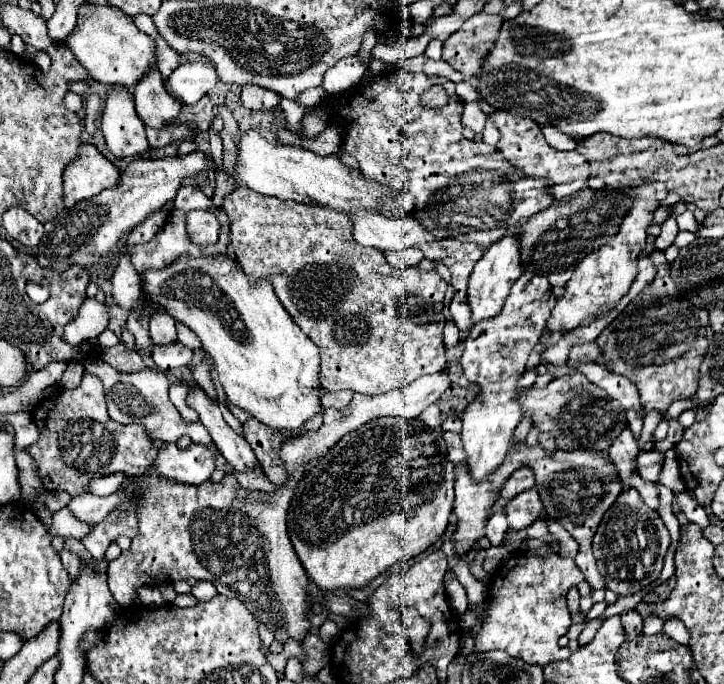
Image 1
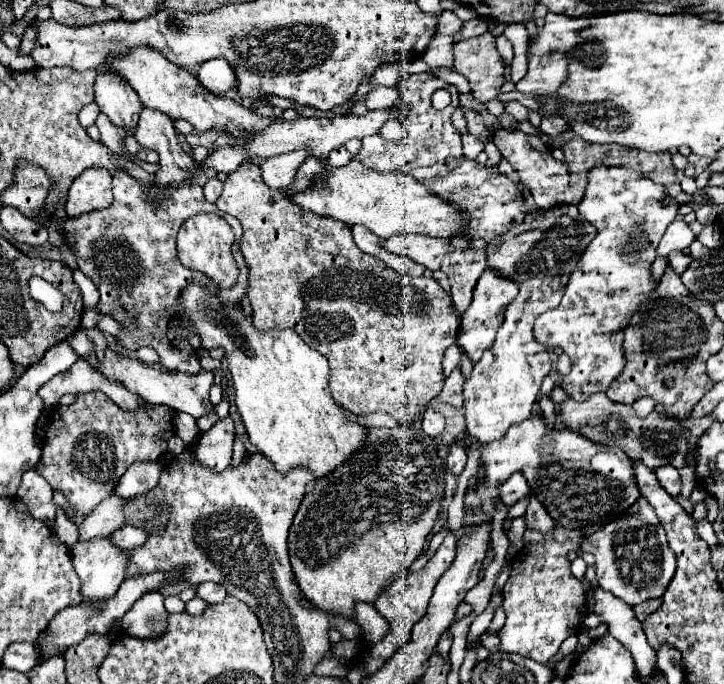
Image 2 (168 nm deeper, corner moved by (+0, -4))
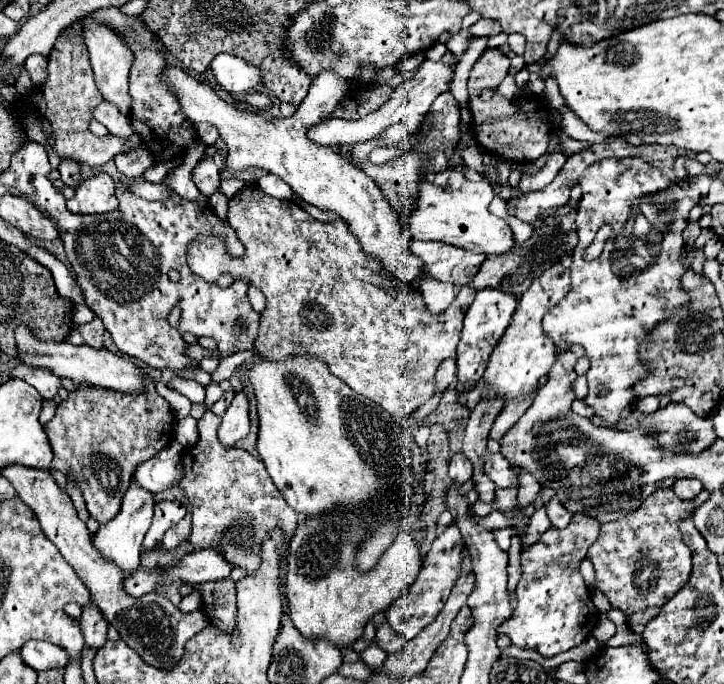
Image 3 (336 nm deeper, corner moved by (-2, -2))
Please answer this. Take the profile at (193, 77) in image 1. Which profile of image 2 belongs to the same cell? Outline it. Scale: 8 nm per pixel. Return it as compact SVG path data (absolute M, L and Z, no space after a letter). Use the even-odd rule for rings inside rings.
M223 59L205 61L197 71L197 79L213 95L221 95L235 87L235 73Z

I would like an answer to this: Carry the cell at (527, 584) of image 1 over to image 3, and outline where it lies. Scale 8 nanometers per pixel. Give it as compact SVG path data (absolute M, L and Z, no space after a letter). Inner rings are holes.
M579 513L565 529L549 529L537 545L521 553L523 577L517 585L517 609L515 615L499 627L499 633L507 635L513 645L533 649L543 657L569 651L591 635L599 621L599 611L579 573L579 563L585 559L599 531L601 523L595 517Z

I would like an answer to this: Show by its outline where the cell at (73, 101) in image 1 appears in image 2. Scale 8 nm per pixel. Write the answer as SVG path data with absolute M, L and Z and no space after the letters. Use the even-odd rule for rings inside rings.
M89 103L89 105L85 105L85 107L79 111L79 123L81 123L85 129L91 127L91 125L95 123L95 119L97 119L97 113L99 113L97 103Z

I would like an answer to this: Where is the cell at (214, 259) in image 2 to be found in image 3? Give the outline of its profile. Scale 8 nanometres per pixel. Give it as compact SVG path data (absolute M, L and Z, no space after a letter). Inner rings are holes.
M257 185L245 187L229 199L229 225L245 245L243 257L227 255L223 239L205 237L191 243L187 263L209 283L215 283L219 275L229 274L235 280L245 279L249 285L255 285L267 297L267 307L261 313L259 337L255 341L255 351L263 359L281 361L293 355L317 357L327 363L331 375L345 381L353 391L379 403L393 417L405 417L433 397L435 371L445 359L457 357L463 315L477 291L467 285L461 287L453 305L435 317L427 311L421 293L411 293L407 287L399 285L399 279L389 277L373 257L363 255L359 243L349 235L349 229L345 229L345 223L321 223L291 201L279 201L265 195Z

